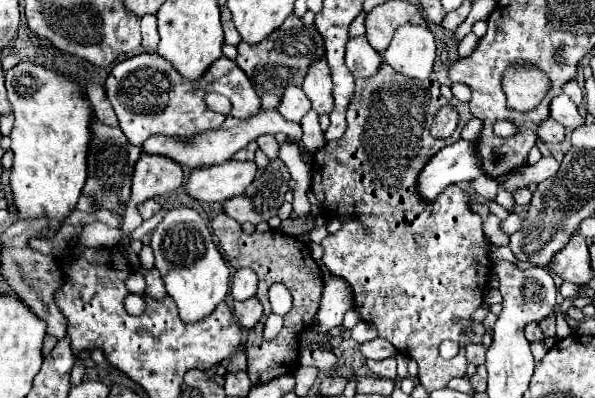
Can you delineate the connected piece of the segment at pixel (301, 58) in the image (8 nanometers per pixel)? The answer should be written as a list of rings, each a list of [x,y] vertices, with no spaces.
[[[289,16],[281,28],[271,32],[263,42],[259,44],[237,44],[237,66],[247,74],[257,94],[261,94],[261,108],[277,108],[283,90],[289,84],[301,84],[303,76],[307,72],[307,66],[315,60],[319,60],[325,54],[323,38],[319,36],[315,26],[305,26],[299,18]]]

